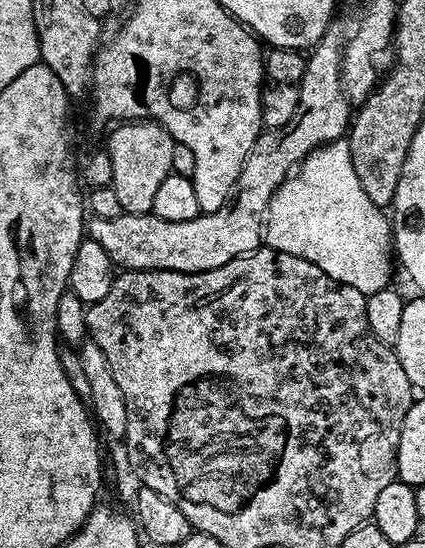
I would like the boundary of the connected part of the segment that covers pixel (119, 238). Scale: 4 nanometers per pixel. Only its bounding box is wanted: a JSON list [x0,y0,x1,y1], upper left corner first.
[87,21,351,273]

